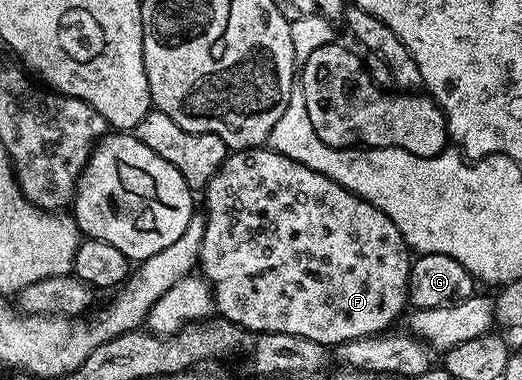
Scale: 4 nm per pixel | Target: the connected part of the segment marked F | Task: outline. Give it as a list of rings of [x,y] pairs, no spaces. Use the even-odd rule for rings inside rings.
[[[264,145],[232,150],[228,154],[227,160],[217,169],[217,173],[213,173],[213,177],[207,183],[202,195],[201,207],[205,212],[205,237],[201,237],[197,267],[203,278],[211,284],[211,296],[215,298],[215,310],[222,318],[236,323],[245,331],[293,333],[297,337],[305,337],[309,341],[334,345],[350,339],[360,339],[366,335],[378,335],[386,332],[390,328],[387,326],[399,314],[401,314],[400,316],[404,314],[403,307],[408,306],[407,278],[413,258],[412,252],[401,237],[397,225],[393,225],[393,221],[389,221],[389,217],[385,217],[385,213],[381,213],[381,209],[377,209],[369,201],[365,201],[360,195],[355,195],[349,189],[337,185],[337,181],[333,181],[329,177],[285,157],[280,151]]]

